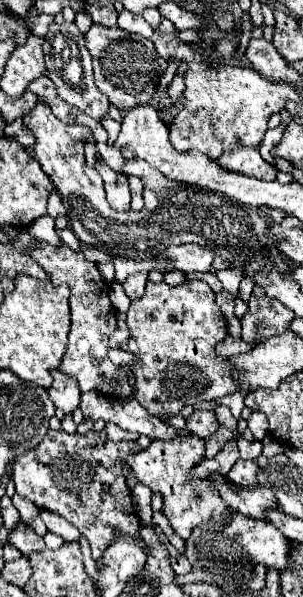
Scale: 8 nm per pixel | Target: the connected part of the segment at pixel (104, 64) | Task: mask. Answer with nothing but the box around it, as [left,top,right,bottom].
[84,25,158,111]

